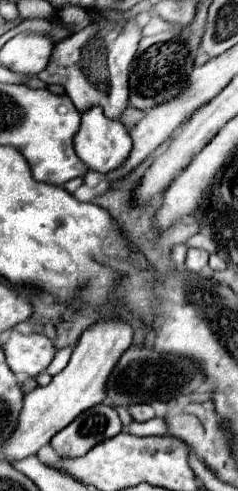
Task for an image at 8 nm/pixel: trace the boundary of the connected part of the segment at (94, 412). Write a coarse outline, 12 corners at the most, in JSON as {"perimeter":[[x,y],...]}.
{"perimeter":[[110,405],[80,413],[50,445],[60,457],[80,457],[122,431]]}

